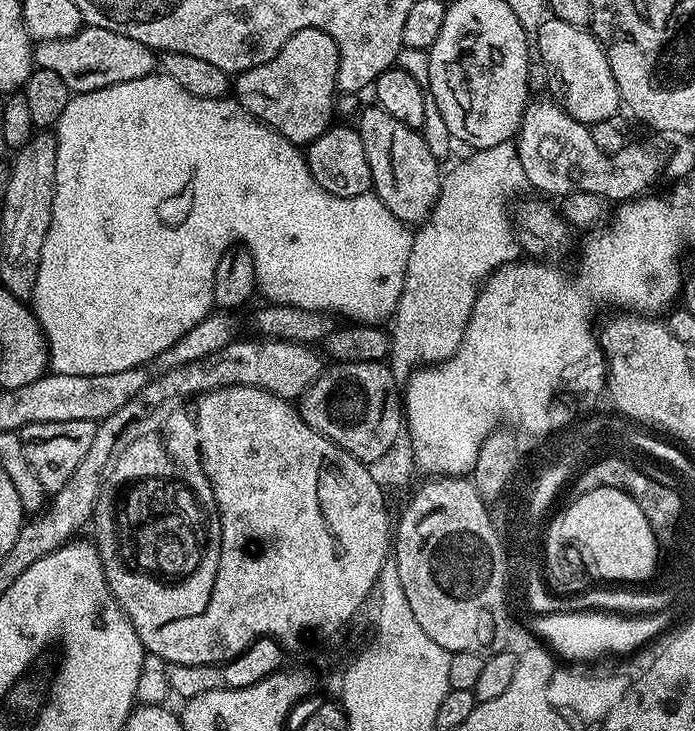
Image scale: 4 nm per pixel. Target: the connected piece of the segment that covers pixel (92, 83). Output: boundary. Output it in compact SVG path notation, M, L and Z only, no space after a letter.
M91 26L81 27L70 38L39 41L33 47L32 59L36 68L58 74L72 94L118 86L118 82L134 82L134 78L153 75L158 68L157 53L142 42L134 42L134 38L126 38L126 34L114 34L114 30Z

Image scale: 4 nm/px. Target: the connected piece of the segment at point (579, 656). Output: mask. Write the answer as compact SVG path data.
M565 610L537 615L531 621L532 628L541 636L543 643L561 661L600 660L603 656L624 656L643 644L648 644L668 624L667 611L648 615L621 615L619 612L597 610Z

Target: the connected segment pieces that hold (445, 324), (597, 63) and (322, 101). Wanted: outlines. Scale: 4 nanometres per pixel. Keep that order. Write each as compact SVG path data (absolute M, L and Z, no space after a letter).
M509 142L507 144L499 144L498 146L490 146L489 148L482 148L473 151L472 156L468 156L461 162L457 168L447 169L446 175L440 182L440 193L436 199L436 204L432 208L432 213L428 216L427 220L423 224L419 225L415 229L412 237L412 249L410 250L410 262L406 266L406 282L404 283L404 289L402 290L402 298L398 302L395 312L392 316L392 328L390 327L389 335L389 359L388 365L392 372L392 377L398 382L407 381L408 377L419 366L424 366L433 363L444 363L457 352L458 346L461 344L461 340L465 334L465 328L468 325L470 314L472 313L472 307L476 301L476 293L480 291L485 280L496 272L502 265L511 264L521 255L522 249L516 239L516 233L514 231L514 225L510 215L510 204L508 208L508 199L511 196L519 197L520 191L523 188L529 187L528 179L526 178L526 170L522 170L522 162L518 158L518 150L515 143Z
M547 18L548 20L544 20L540 24L540 29L537 30L536 36L534 32L534 52L540 55L540 60L544 63L544 76L548 79L548 92L547 95L551 97L551 99L555 100L557 104L560 105L562 110L566 110L566 114L568 115L569 121L578 123L580 126L591 126L597 124L598 122L602 122L603 120L613 119L617 114L616 111L621 111L622 101L620 99L620 91L618 90L618 82L614 82L614 74L610 74L610 62L606 58L606 54L604 53L604 48L601 46L599 40L596 39L595 36L592 35L591 31L588 28L579 28L578 26L570 26L570 22L562 22L561 20L557 20L555 18Z
M317 28L298 30L269 64L254 66L235 77L234 99L254 119L273 128L292 144L307 146L333 127L339 65L338 46L330 34Z

